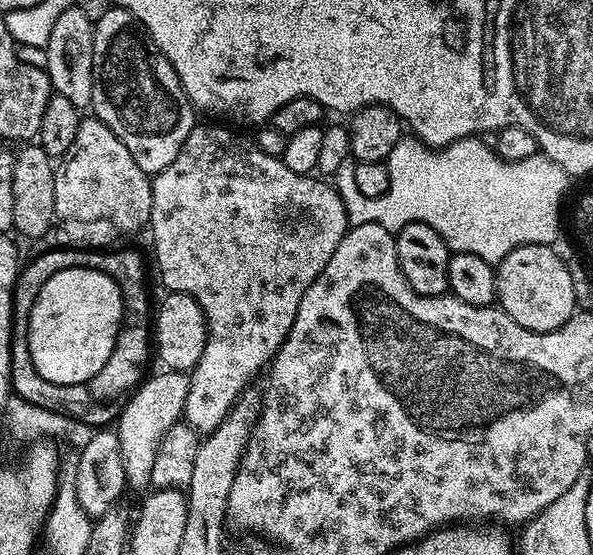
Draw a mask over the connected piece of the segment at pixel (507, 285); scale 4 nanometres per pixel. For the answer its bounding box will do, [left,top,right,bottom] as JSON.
[497,245,577,333]

